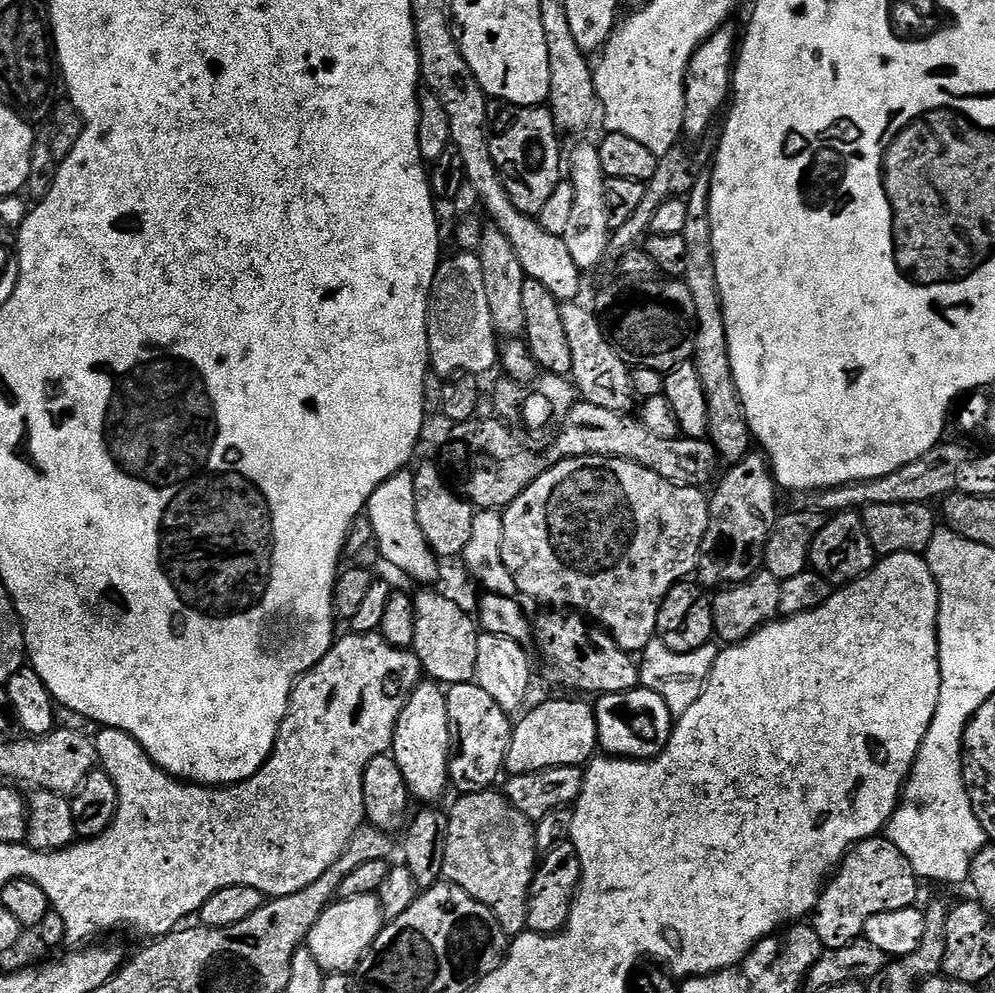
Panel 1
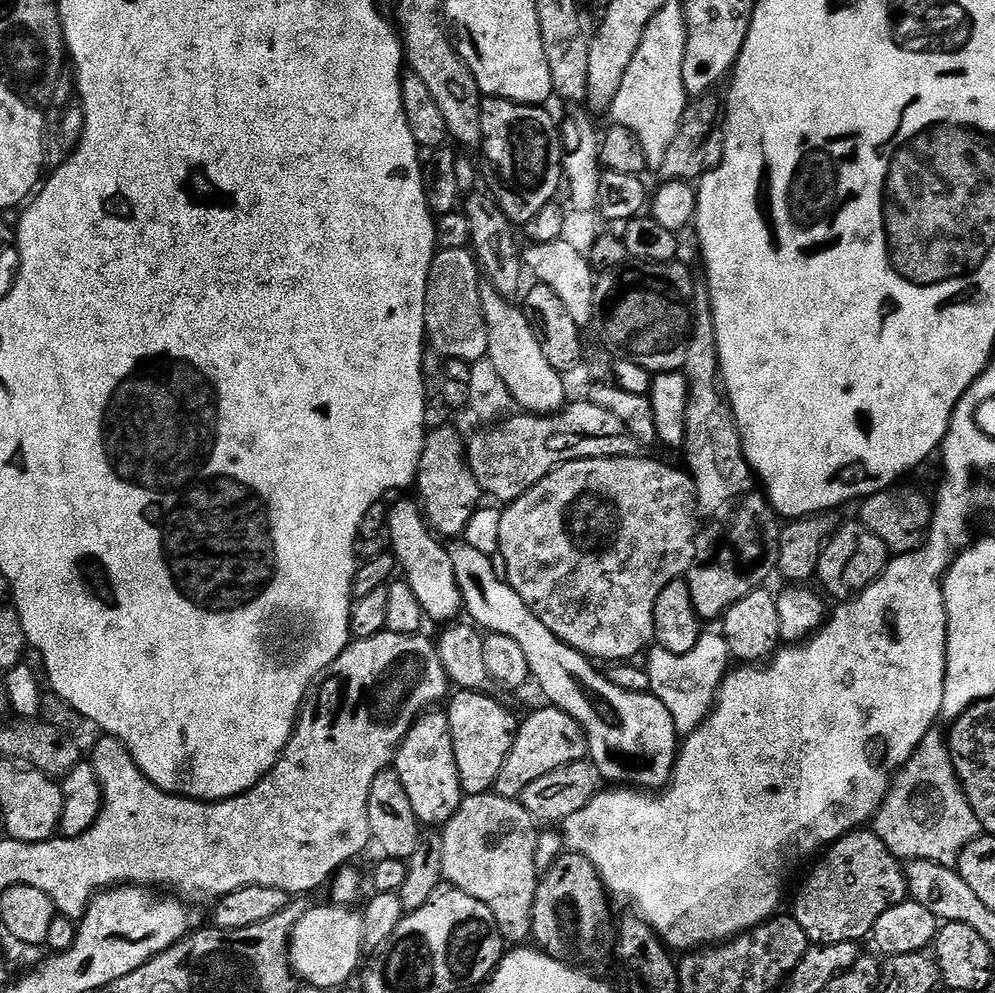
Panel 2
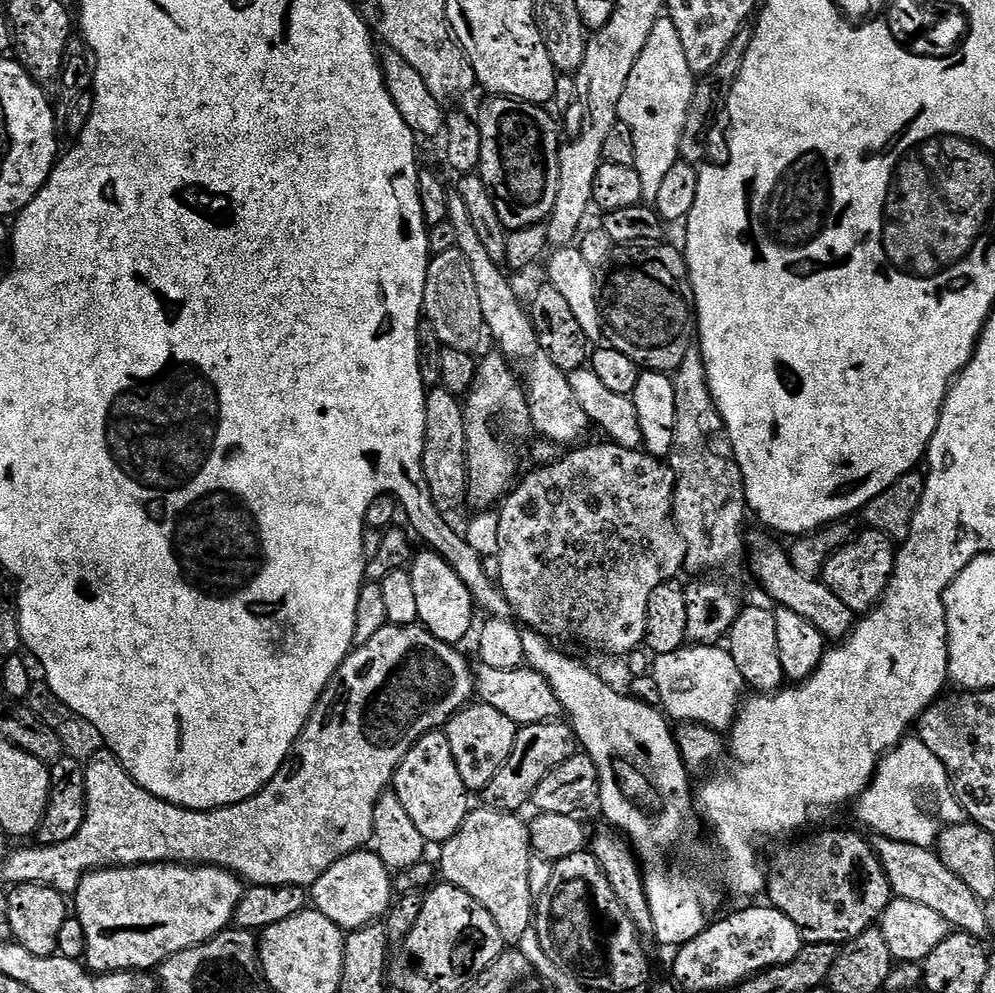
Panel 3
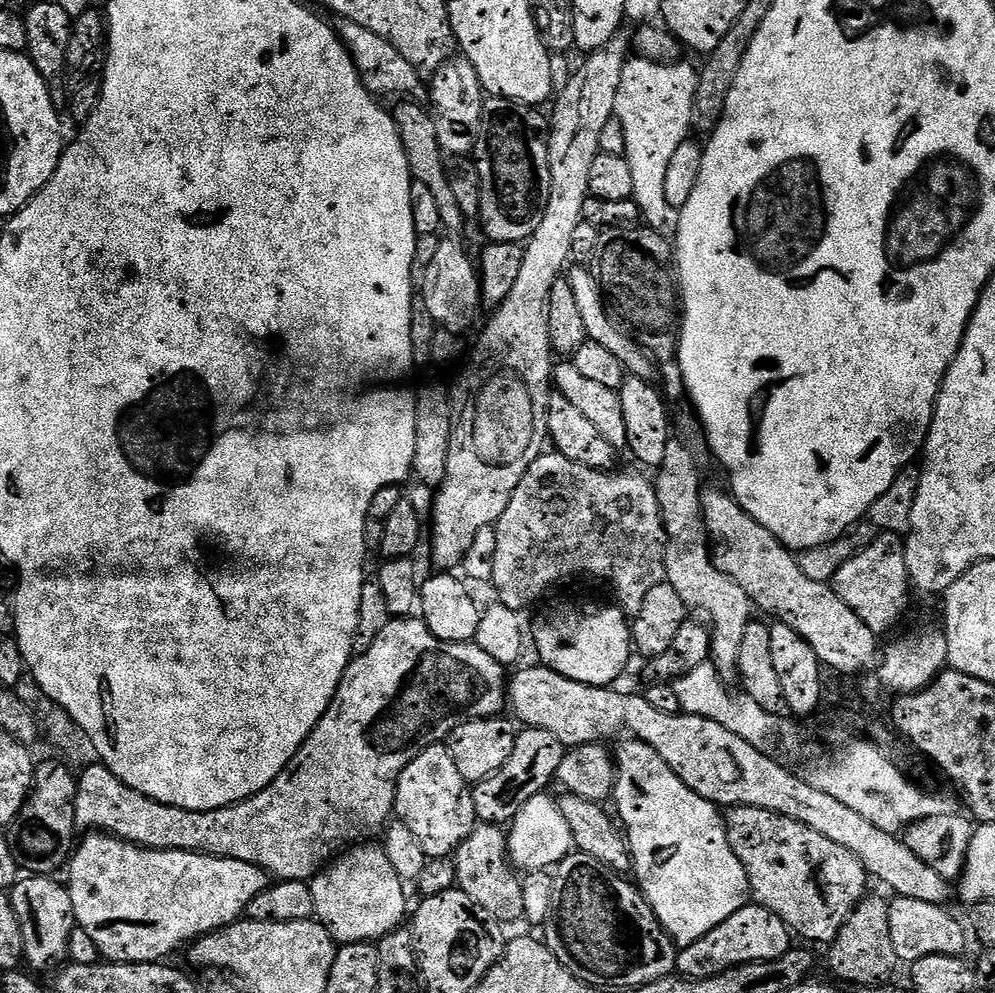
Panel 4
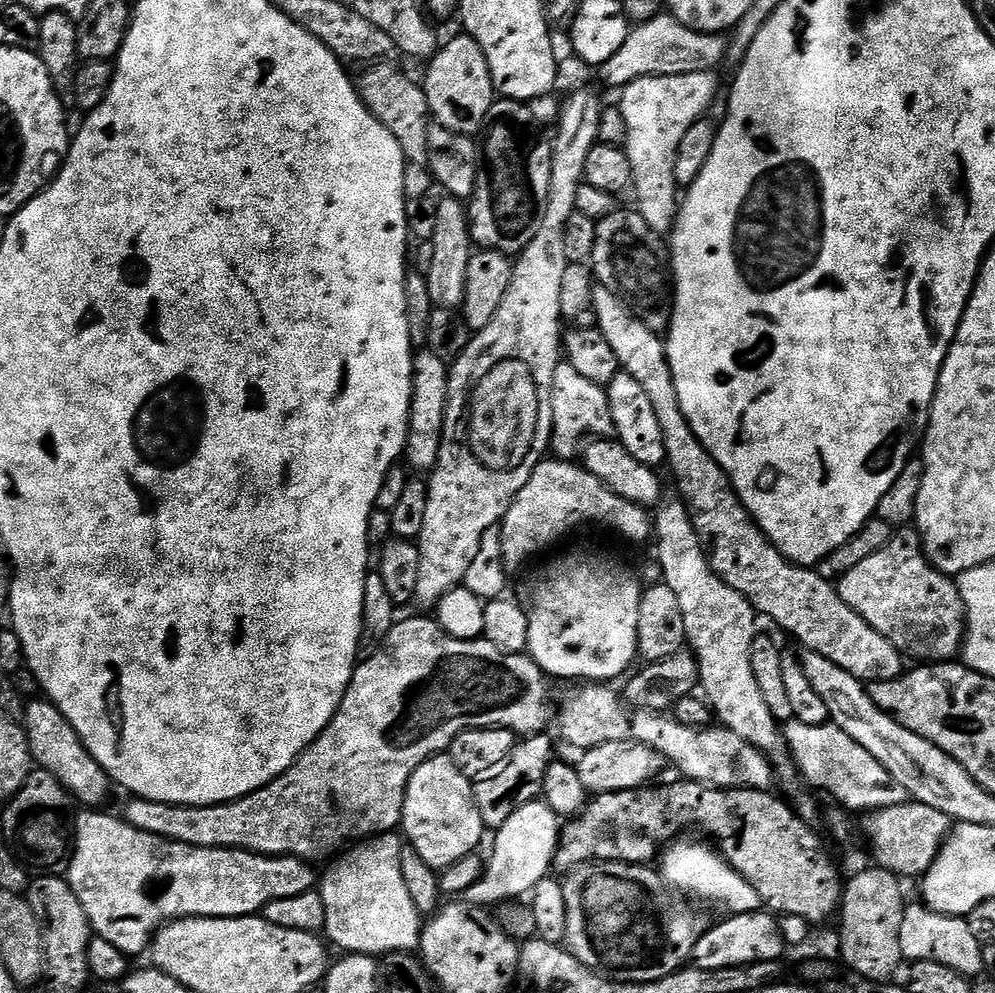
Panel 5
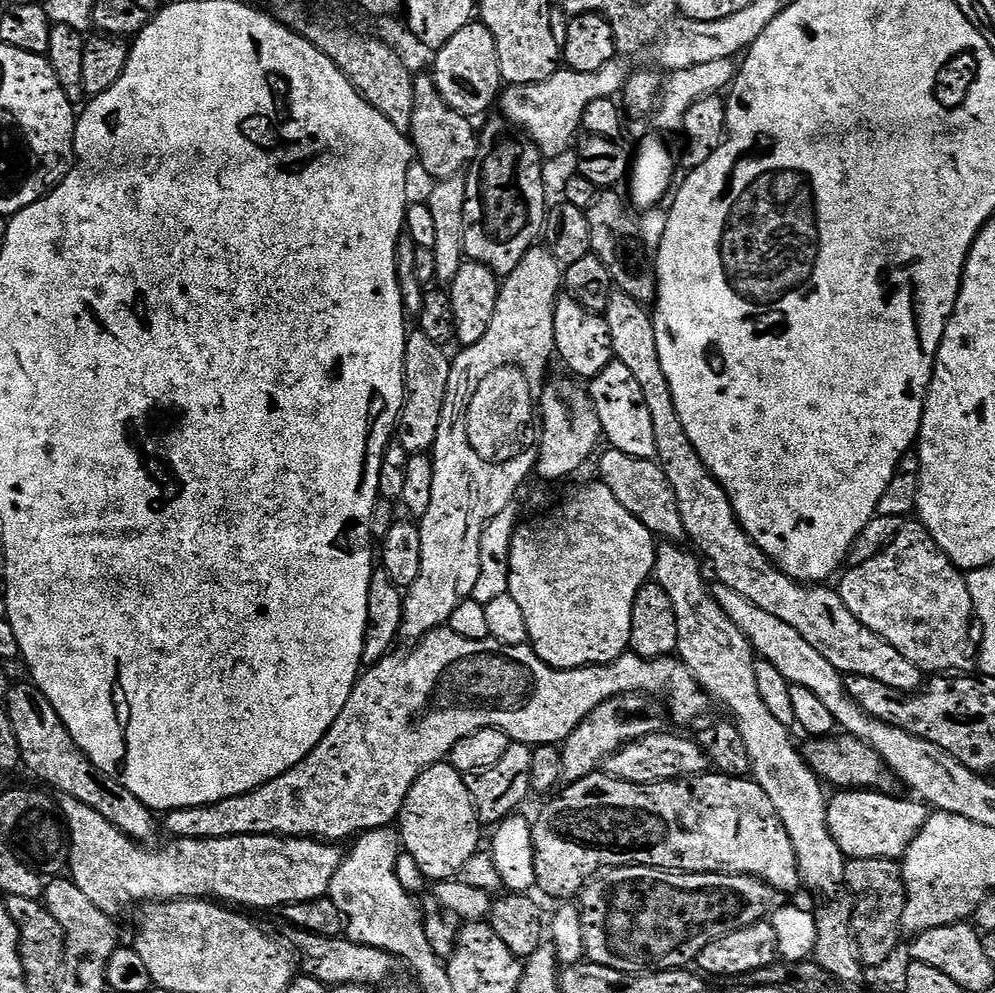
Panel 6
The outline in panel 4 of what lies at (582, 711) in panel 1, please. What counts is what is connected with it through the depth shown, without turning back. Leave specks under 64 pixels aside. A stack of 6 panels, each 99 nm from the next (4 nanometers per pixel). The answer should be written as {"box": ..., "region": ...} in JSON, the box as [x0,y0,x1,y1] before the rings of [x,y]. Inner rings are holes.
{"box":[472,727,565,826],"region":[[[525,727],[514,742],[514,750],[502,770],[498,770],[490,778],[472,788],[476,819],[480,824],[495,824],[497,826],[511,825],[513,818],[530,802],[530,798],[541,795],[549,783],[555,781],[558,766],[562,766],[565,747],[554,734],[547,730]]]}

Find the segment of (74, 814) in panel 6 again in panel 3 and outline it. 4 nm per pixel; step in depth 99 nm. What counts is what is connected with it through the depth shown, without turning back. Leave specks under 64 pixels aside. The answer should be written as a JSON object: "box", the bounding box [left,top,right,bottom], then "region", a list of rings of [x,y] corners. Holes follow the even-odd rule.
{"box":[74,864,246,972],"region":[[[134,864],[89,871],[74,893],[74,916],[86,930],[83,963],[93,972],[156,970],[174,954],[213,940],[233,923],[246,884],[233,872],[190,864]]]}

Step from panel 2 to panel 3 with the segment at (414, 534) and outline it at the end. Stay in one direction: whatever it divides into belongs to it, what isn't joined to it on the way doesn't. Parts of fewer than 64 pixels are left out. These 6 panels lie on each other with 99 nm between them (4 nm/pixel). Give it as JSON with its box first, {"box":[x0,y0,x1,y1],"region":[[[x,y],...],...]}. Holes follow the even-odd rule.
{"box":[409,548,476,645],"region":[[[429,548],[423,551],[415,553],[409,567],[414,594],[417,595],[419,623],[440,641],[459,645],[472,628],[476,603],[469,588],[444,558]]]}

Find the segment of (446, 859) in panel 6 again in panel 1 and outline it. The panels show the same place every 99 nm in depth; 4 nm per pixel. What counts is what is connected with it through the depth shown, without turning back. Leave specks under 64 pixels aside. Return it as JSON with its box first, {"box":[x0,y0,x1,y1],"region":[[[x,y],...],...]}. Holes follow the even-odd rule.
{"box":[390,682,450,802],"region":[[[422,682],[415,690],[410,694],[410,698],[406,702],[406,706],[402,710],[402,714],[398,714],[398,722],[396,723],[396,729],[394,730],[394,738],[392,739],[392,747],[390,749],[390,754],[394,758],[394,762],[398,762],[398,770],[402,770],[402,778],[406,778],[406,786],[408,787],[409,793],[413,797],[416,796],[420,802],[436,802],[436,799],[443,794],[444,791],[449,791],[450,781],[448,779],[448,755],[450,754],[450,714],[446,710],[446,702],[448,697],[446,695],[445,689],[441,685],[435,682]]]}

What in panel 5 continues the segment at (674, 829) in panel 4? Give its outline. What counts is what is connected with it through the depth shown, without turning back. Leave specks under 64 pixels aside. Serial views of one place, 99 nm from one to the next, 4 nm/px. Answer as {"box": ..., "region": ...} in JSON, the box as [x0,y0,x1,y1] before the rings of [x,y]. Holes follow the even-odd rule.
{"box":[658,840,761,914],"region":[[[679,840],[669,843],[658,856],[660,878],[669,889],[710,900],[725,908],[728,914],[754,912],[761,907],[754,886],[737,874],[715,847],[707,848],[696,840]]]}

